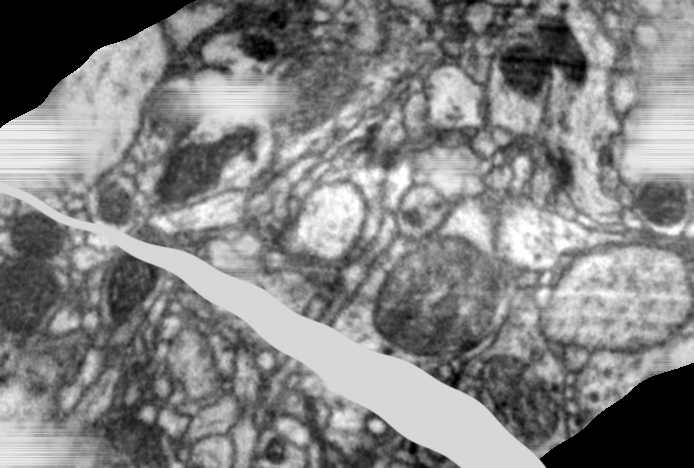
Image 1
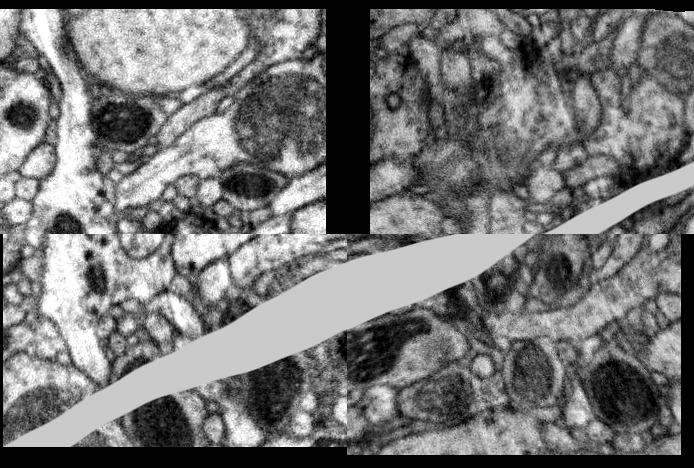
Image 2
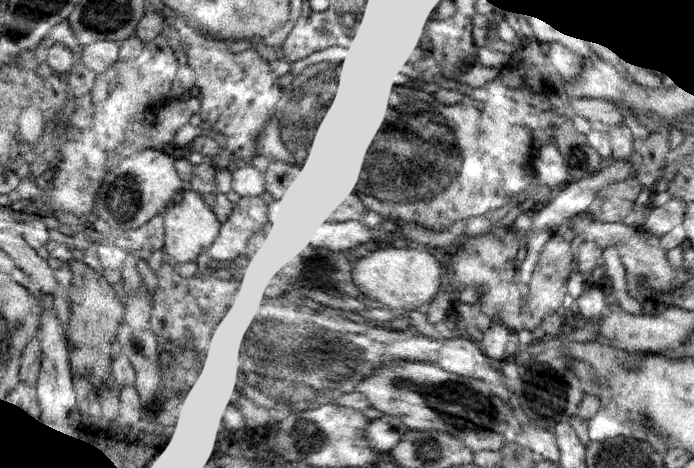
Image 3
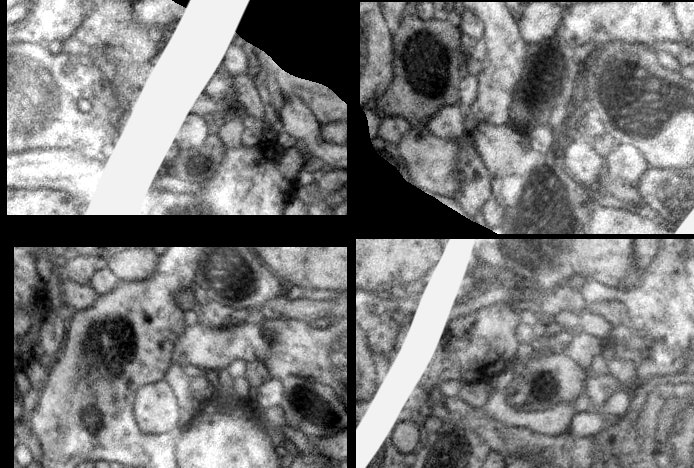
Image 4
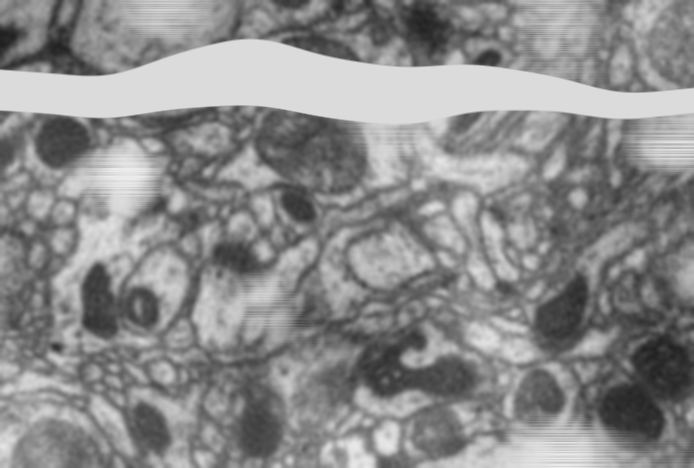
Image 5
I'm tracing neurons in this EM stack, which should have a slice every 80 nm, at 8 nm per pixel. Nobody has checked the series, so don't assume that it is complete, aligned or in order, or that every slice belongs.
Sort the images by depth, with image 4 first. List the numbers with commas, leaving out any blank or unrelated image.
4, 2, 5, 1, 3

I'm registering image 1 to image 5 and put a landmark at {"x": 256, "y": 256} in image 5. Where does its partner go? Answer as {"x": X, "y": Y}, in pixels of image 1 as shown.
{"x": 442, "y": 145}

